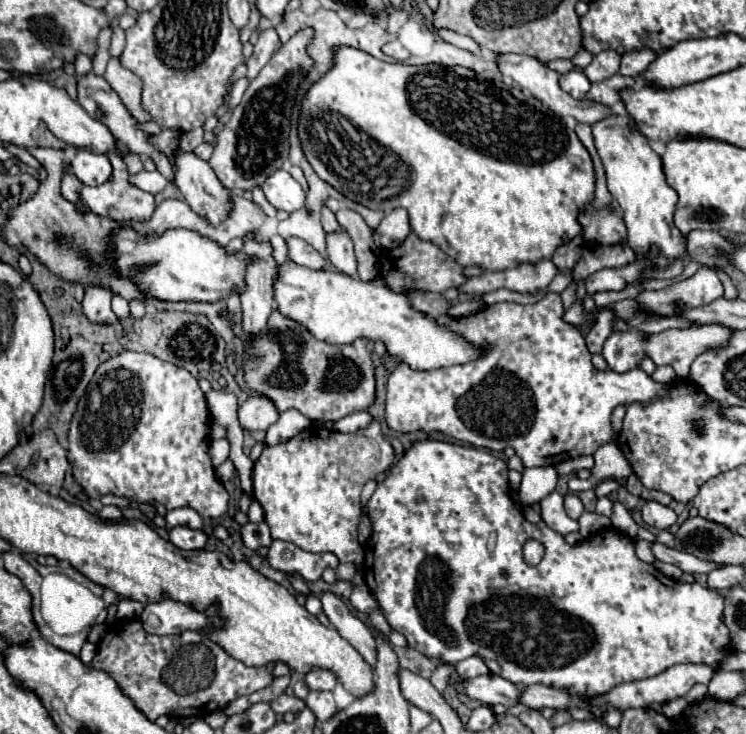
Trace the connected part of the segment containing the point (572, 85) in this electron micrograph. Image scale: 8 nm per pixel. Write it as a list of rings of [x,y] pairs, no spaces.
[[[573,70],[573,72],[567,72],[567,74],[559,76],[559,86],[567,94],[571,94],[575,100],[583,100],[587,90],[589,90],[589,86],[591,86],[591,82],[587,80],[587,76],[583,72]]]

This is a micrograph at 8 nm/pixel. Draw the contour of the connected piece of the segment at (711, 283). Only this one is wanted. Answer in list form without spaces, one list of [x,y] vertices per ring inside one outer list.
[[[699,268],[691,278],[671,284],[659,292],[641,292],[639,304],[647,312],[659,316],[673,316],[683,306],[705,306],[723,296],[723,284],[715,270]]]

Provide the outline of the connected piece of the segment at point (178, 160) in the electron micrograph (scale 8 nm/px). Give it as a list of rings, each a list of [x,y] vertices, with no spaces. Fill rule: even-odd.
[[[177,148],[175,156],[175,182],[185,200],[193,210],[199,210],[209,222],[223,222],[227,210],[231,210],[229,190],[223,190],[223,184],[211,170],[211,166],[197,158],[193,152]]]

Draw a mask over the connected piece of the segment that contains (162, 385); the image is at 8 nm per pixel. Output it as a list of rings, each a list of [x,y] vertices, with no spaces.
[[[129,350],[105,360],[91,378],[69,428],[67,458],[73,468],[73,478],[93,500],[105,494],[115,494],[127,496],[139,504],[159,502],[167,510],[189,506],[203,518],[219,518],[227,512],[229,494],[223,482],[215,476],[209,456],[209,434],[209,408],[197,380],[171,362]]]

